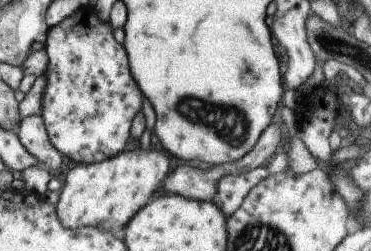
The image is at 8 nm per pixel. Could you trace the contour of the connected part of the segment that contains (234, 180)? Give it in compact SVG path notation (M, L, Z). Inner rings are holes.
M266 166L249 170L239 175L227 175L218 183L213 202L228 219L249 195L249 192L270 176Z

